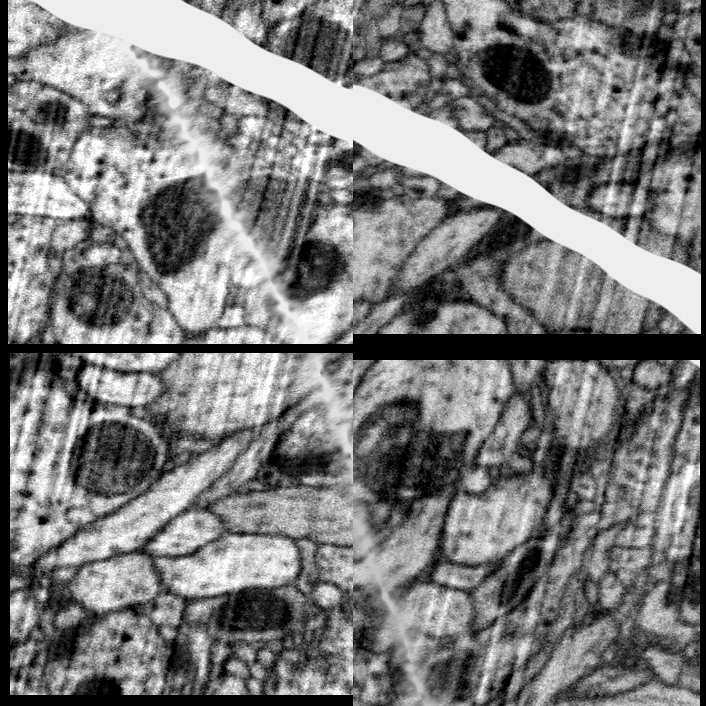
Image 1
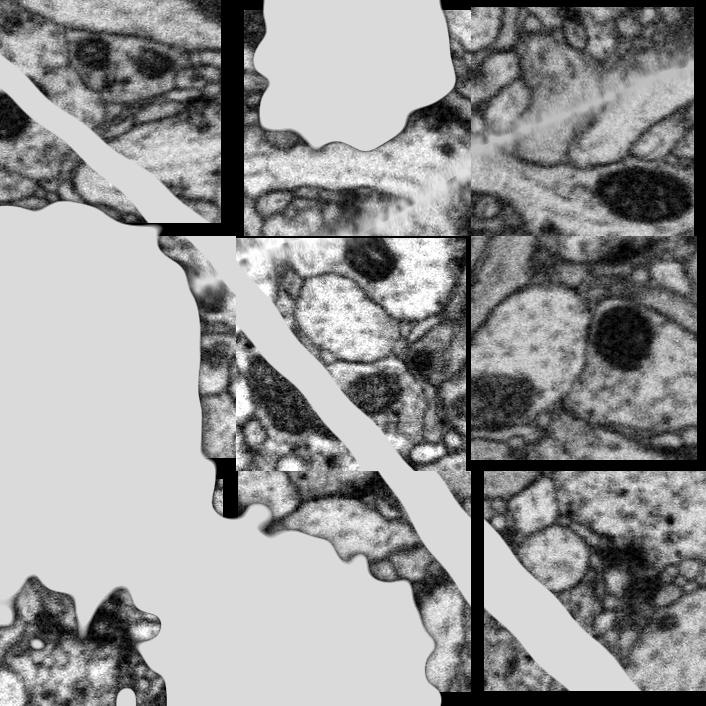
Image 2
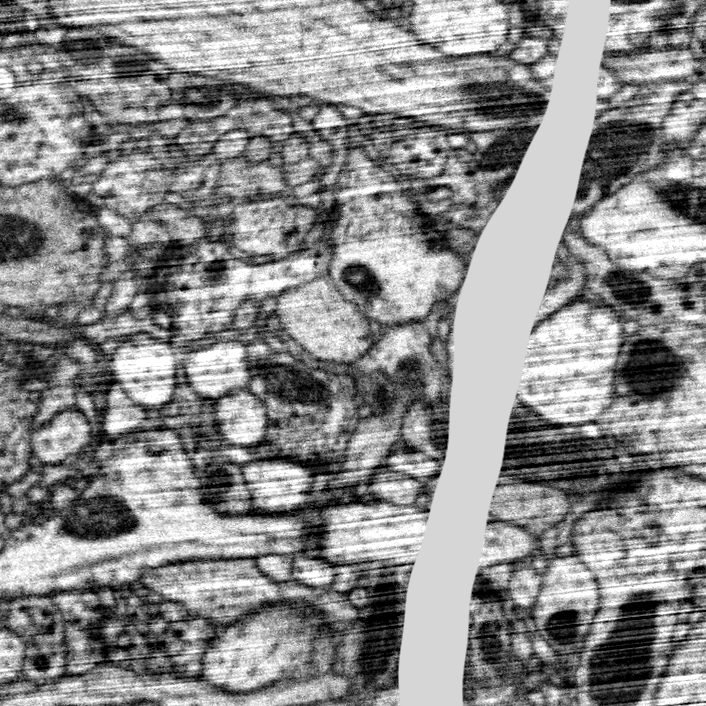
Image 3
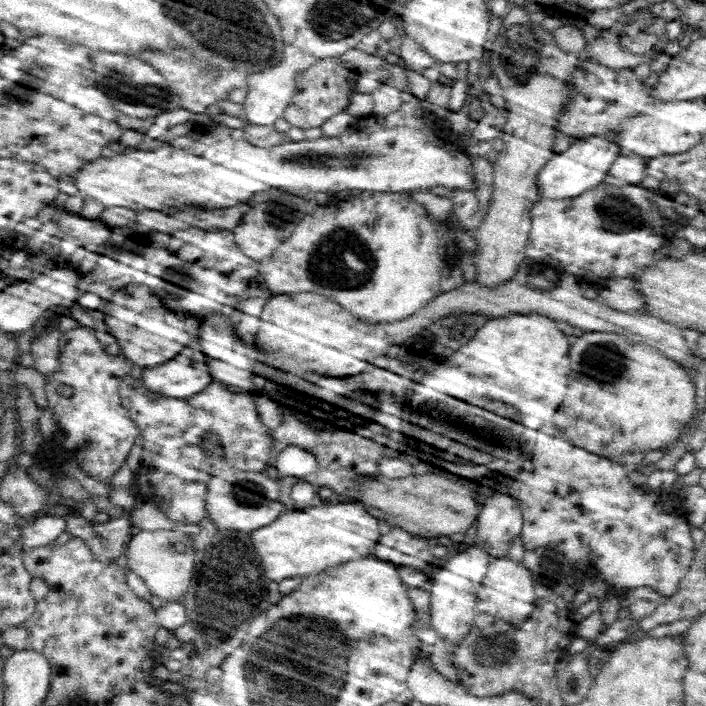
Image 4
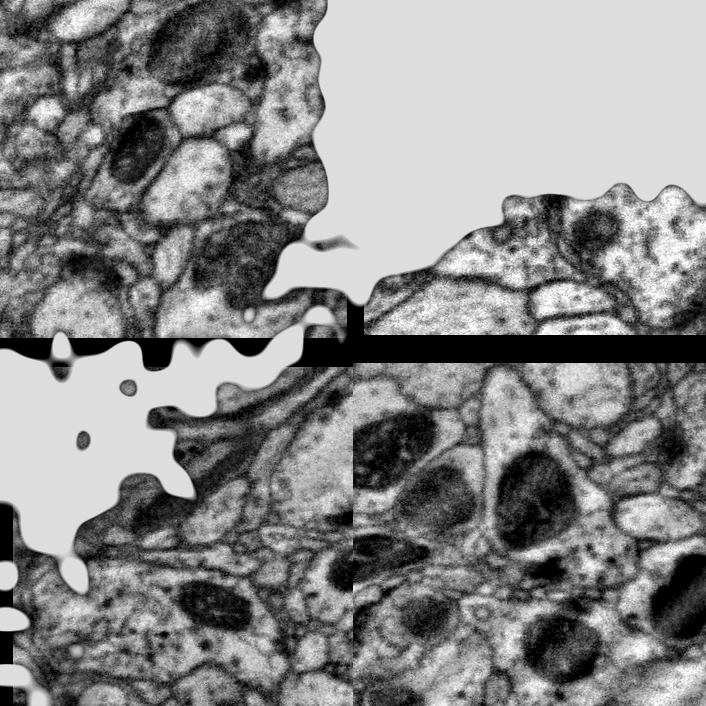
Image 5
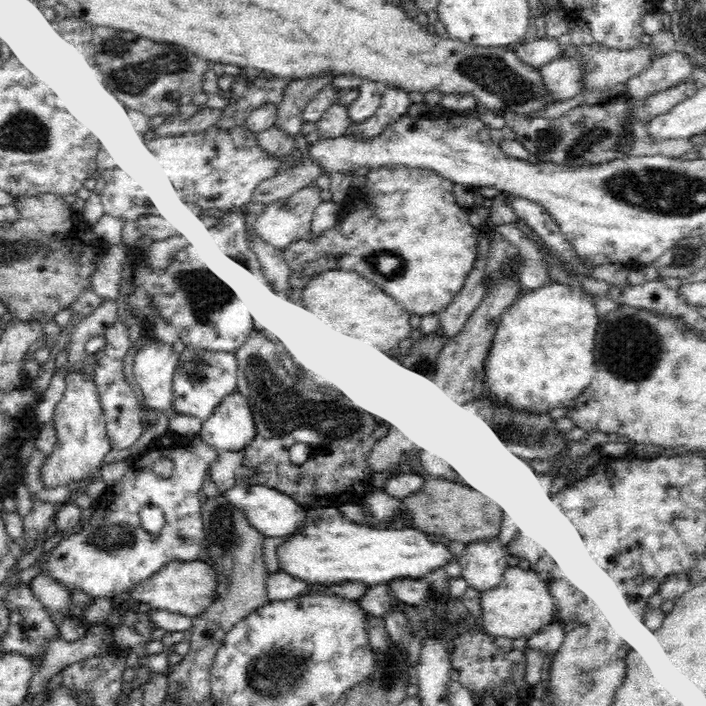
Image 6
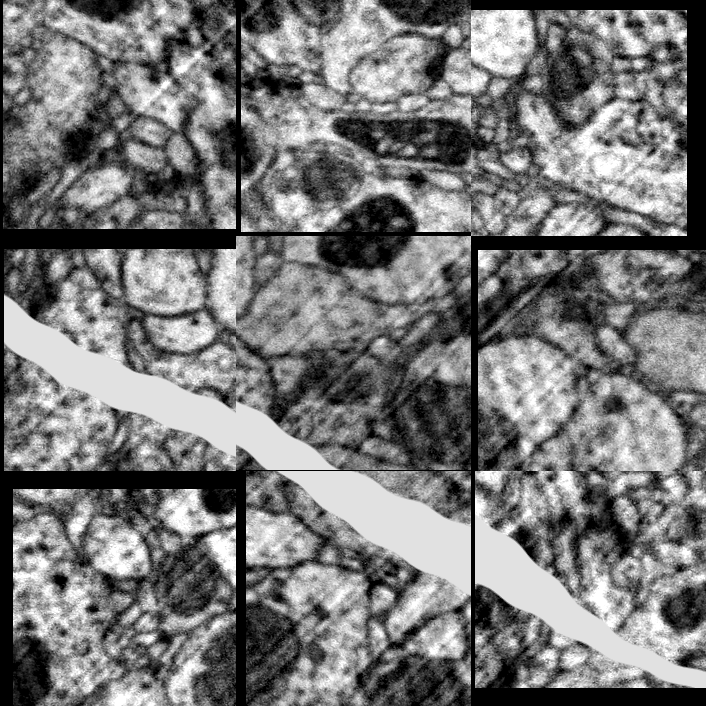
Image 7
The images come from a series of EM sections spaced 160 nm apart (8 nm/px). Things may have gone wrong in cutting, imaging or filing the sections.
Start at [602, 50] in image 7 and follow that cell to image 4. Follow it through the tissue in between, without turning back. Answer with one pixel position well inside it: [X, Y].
[534, 72]

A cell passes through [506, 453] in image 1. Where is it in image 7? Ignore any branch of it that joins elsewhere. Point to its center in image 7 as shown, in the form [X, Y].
[493, 471]

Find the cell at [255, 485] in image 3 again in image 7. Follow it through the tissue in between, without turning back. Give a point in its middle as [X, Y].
[201, 505]

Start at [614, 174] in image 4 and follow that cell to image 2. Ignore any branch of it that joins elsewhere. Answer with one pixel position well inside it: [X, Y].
[654, 145]

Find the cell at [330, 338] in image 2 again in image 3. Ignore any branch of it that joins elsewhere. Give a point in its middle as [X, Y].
[318, 316]

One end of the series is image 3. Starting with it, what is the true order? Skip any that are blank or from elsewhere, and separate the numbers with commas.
3, 6, 2, 4, 7, 5, 1

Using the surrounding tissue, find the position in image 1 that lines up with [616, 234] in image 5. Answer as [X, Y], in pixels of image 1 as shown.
[98, 452]

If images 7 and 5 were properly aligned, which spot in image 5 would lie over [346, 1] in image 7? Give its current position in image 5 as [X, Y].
[467, 676]

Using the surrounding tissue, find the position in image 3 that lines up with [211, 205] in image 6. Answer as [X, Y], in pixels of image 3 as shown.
[185, 209]

